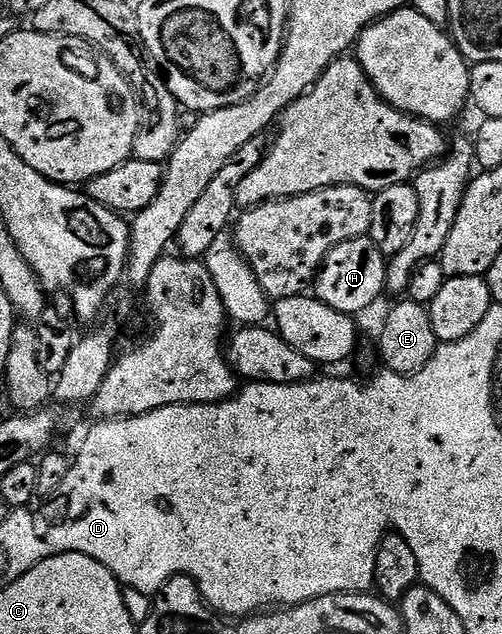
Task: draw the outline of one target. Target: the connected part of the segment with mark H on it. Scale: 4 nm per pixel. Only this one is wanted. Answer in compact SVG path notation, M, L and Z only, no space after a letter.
M370 237L362 239L346 239L337 244L325 257L323 267L313 284L313 294L329 309L337 309L341 313L355 317L358 311L371 307L387 291L388 256L373 245Z

